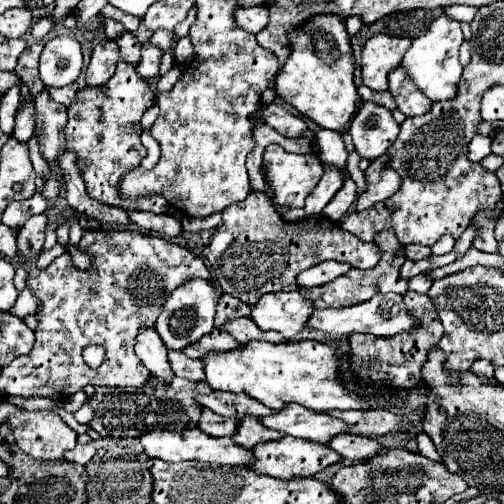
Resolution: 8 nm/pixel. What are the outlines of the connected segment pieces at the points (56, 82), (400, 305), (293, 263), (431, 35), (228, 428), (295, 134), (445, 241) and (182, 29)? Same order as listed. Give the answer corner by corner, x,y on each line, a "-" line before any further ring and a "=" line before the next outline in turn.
70,36
50,40
40,54
40,78
46,86
66,86
74,82
82,68
82,50
=
376,294
374,298
366,300
364,304
354,304
348,308
328,308
328,310
314,310
308,318
308,326
326,334
334,336
348,336
352,332
370,332
376,336
394,336
398,332
412,330
416,326
416,320
408,314
402,296
400,294
=
250,192
240,204
230,204
222,212
222,224
216,228
204,256
212,264
212,276
220,290
240,298
246,304
256,304
266,292
298,290
298,272
322,262
338,260
354,268
374,268
380,260
378,244
362,242
326,216
308,216
298,222
284,222
272,210
272,202
262,192
=
442,14
436,20
430,22
426,34
412,40
410,48
406,50
402,58
402,68
406,68
406,74
414,84
428,96
432,102
436,100
448,100
456,94
456,84
462,74
462,64
458,62
458,48
462,44
462,28
460,22
=
202,408
200,420
198,420
198,428
200,428
202,432
208,432
208,436
224,438
224,436
232,436
232,434
234,434
234,430
236,430
236,420
218,416
218,414
210,412
208,408
=
268,104
262,112
262,120
268,122
276,132
280,132
286,138
302,138
304,132
308,130
302,118
290,114
278,104
=
443,236
431,247
432,255
440,256
451,252
454,248
455,242
456,240
452,236
=
192,6
190,12
188,12
188,16
186,16
186,20
182,20
182,22
174,28
176,38
184,38
184,36
188,36
188,28
194,24
194,20
196,20
196,6

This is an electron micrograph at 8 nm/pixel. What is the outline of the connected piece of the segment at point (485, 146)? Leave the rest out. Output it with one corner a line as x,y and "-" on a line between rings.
476,134
468,146
468,158
472,162
480,162
484,156
490,154
490,142
492,142
492,138

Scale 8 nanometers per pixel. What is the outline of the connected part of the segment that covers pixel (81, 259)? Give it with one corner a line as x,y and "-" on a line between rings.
68,246
68,252
72,254
72,260
74,260
74,266
76,266
76,268
86,270
86,268
90,266
90,258
88,258
86,254
78,252
78,250
76,250
76,246

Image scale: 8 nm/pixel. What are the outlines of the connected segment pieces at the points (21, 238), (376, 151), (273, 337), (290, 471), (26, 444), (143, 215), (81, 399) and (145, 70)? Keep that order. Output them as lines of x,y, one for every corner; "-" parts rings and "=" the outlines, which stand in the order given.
38,214
38,216
32,216
26,220
26,224
20,228
20,234
18,234
18,250
20,254
30,260
34,258
42,246
44,246
44,232
46,232
46,224
48,224
48,218
46,214
=
364,102
352,124
350,134
360,156
374,160
384,156
400,132
400,126
392,118
392,112
374,102
=
234,318
228,320
222,326
228,334
232,334
232,338
240,340
240,342
248,342
248,340
268,340
268,342
282,342
284,338
276,332
264,332
260,330
256,324
252,324
250,318
=
284,436
280,440
260,442
250,452
252,452
252,462
248,464
248,468
252,468
254,472
260,472
260,474
276,476
276,478
314,476
322,468
326,468
330,464
336,464
340,460
340,456
334,450
330,450
328,446
314,444
314,442
308,442
308,440
300,440
300,438
292,438
292,436
=
22,410
20,414
12,414
8,422
14,428
16,446
22,452
40,460
59,460
66,450
72,450
76,446
76,432
62,422
62,418
56,412
28,412
=
126,210
130,220
136,222
140,228
158,234
162,238
172,238
182,232
180,222
170,214
154,214
154,212
140,212
140,210
=
83,390
78,391
77,393
73,394
70,396
71,402
67,402
63,408
70,412
74,413
76,410
78,410
83,404
85,404
87,399
86,394
84,393
=
144,44
140,64
138,64
138,66
134,66
134,68
136,68
136,72
138,72
138,76
142,76
142,78
152,78
152,76
158,76
160,54
162,54
162,50
160,50
160,48
150,46
150,44

